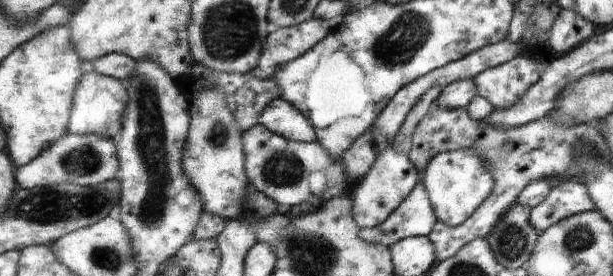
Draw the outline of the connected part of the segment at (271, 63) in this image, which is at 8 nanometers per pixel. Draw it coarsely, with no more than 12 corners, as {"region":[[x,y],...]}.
{"region":[[329,21],[273,31],[263,45],[258,79],[310,52],[332,31]]}

